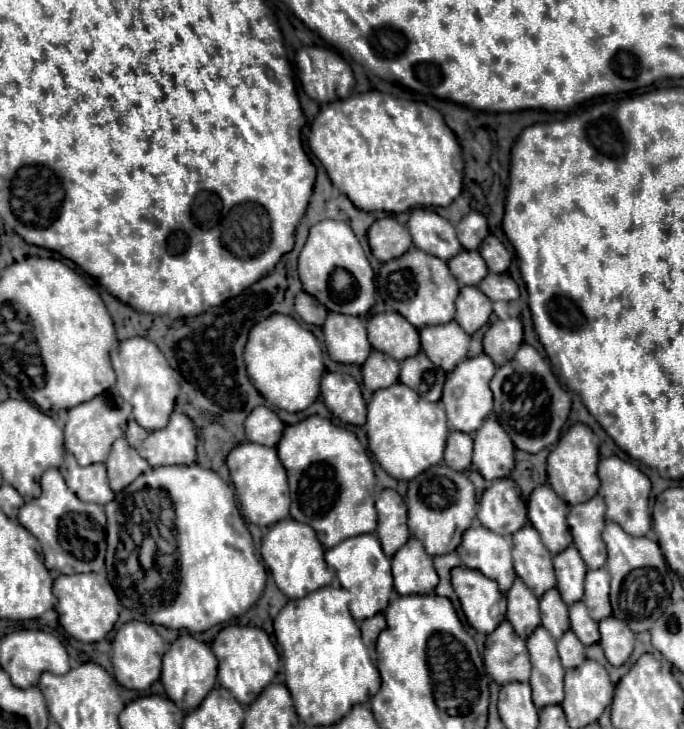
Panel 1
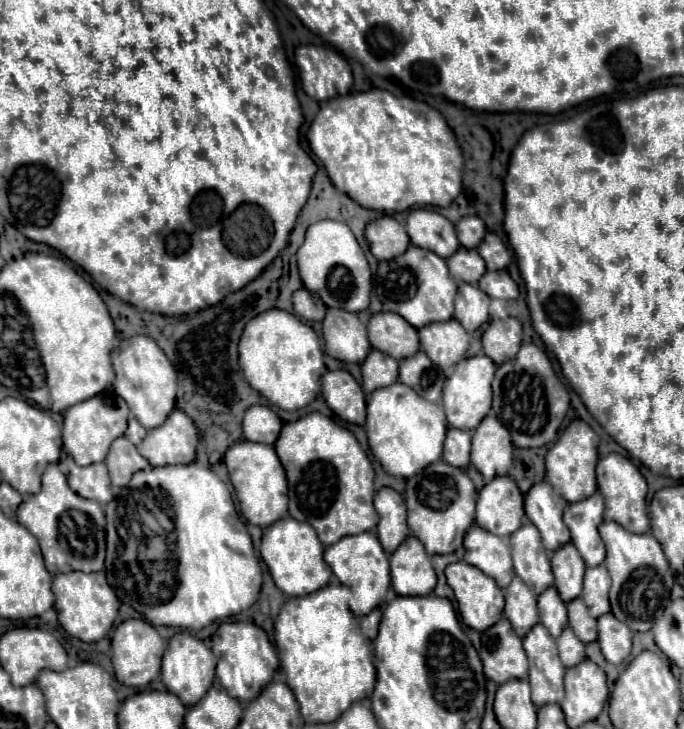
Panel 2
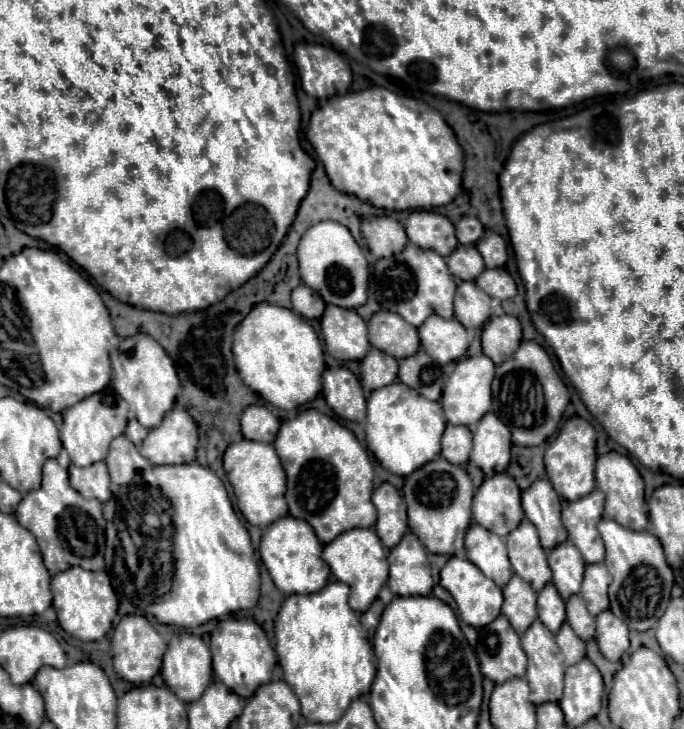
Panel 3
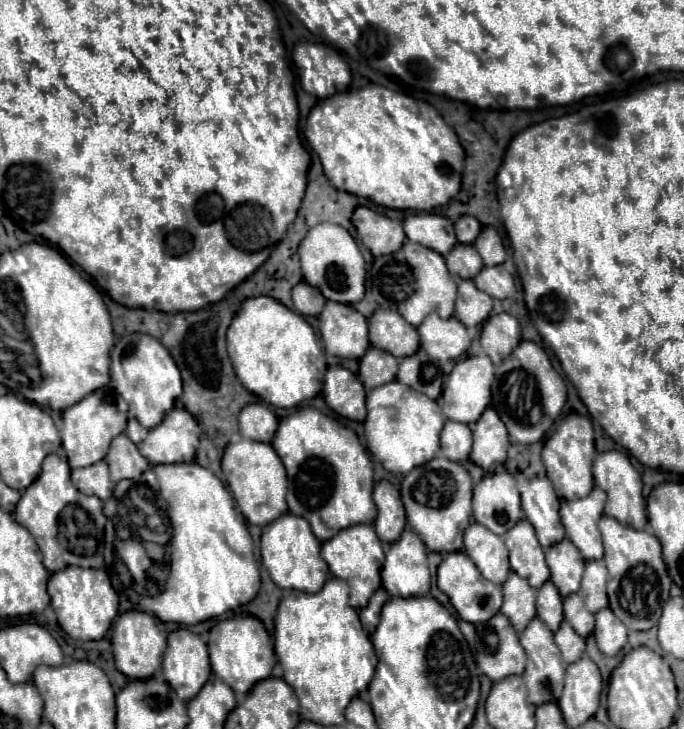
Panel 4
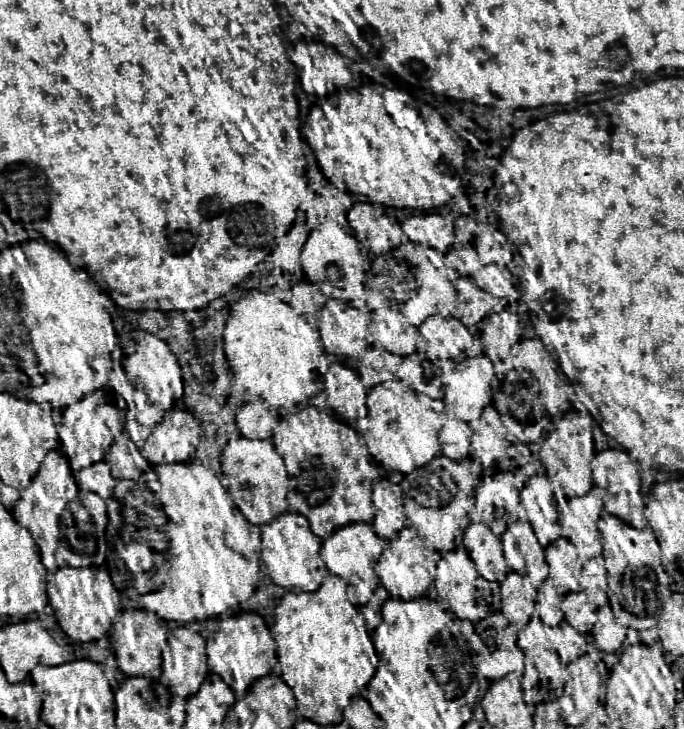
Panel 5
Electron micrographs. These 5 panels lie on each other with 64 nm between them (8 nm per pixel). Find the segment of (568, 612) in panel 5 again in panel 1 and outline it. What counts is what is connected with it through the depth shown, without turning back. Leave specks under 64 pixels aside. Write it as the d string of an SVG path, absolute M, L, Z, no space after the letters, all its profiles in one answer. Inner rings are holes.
M576 602L570 606L570 628L580 638L580 642L584 642L584 646L592 646L600 640L598 622L592 620L584 602Z

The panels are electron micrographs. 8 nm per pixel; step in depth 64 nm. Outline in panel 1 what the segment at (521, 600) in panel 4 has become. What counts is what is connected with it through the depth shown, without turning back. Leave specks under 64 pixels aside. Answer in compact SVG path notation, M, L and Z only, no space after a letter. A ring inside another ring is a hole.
M516 578L506 594L506 600L508 600L506 618L514 626L516 634L526 640L540 624L538 598L532 594L532 590L528 590L528 586L524 586L524 582L520 582L520 578Z

